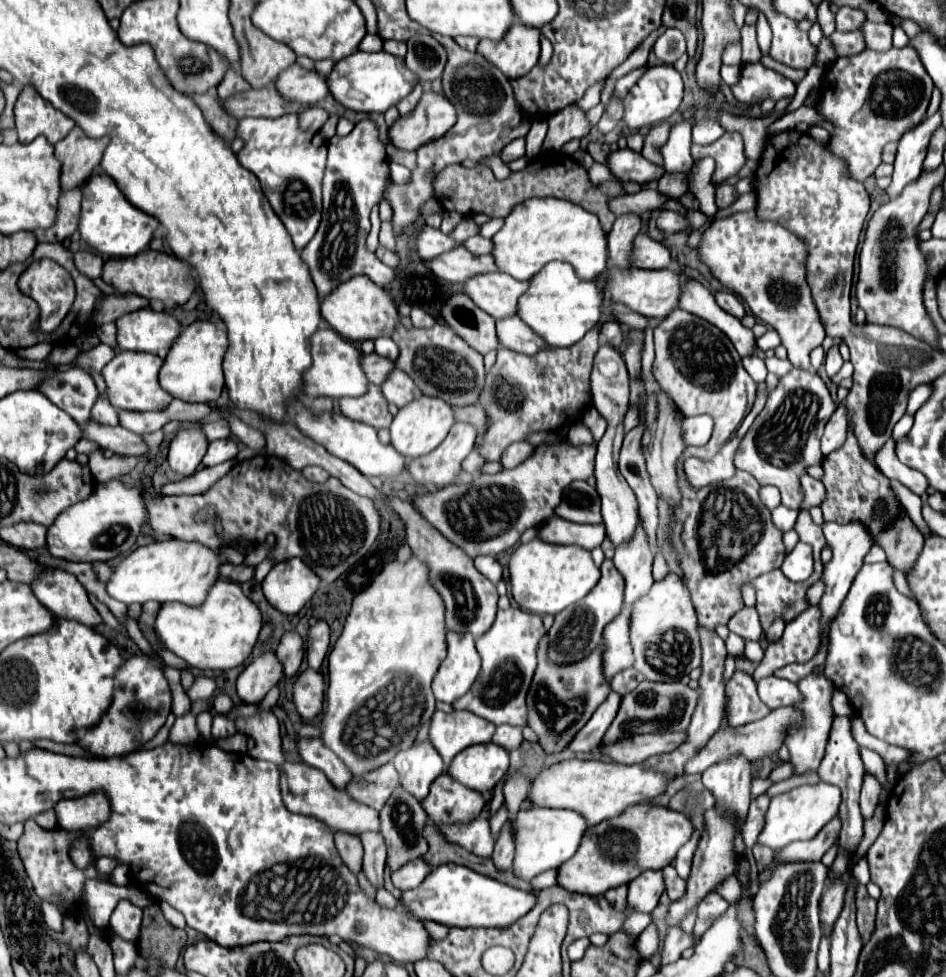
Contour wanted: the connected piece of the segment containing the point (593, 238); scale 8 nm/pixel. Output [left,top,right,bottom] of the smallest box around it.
[492,198,608,282]

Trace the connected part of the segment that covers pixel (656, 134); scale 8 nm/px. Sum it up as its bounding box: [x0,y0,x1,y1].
[642,122,672,166]

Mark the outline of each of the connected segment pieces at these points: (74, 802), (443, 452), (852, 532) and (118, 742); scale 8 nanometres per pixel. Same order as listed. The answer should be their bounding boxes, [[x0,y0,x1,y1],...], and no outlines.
[[54,792,110,832],[408,422,476,490],[818,522,872,634],[74,654,172,758]]

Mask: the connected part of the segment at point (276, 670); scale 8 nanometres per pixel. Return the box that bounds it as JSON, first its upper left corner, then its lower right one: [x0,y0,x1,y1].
[236,650,284,704]

